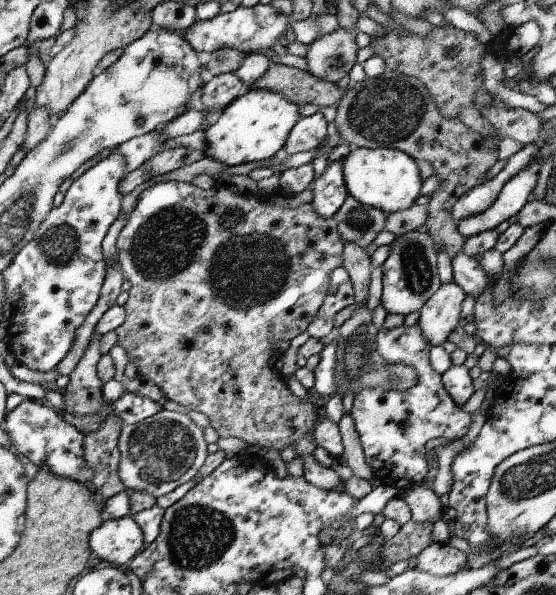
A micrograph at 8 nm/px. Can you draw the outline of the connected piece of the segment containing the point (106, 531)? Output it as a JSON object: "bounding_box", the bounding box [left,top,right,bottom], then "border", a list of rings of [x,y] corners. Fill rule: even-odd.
{"bounding_box":[89,515,144,567],"border":[[[130,515],[114,518],[99,525],[90,535],[89,545],[94,557],[112,566],[127,567],[144,548],[143,531]]]}

